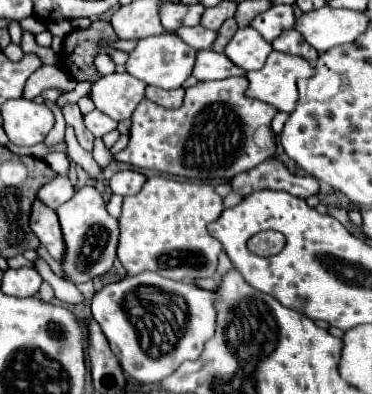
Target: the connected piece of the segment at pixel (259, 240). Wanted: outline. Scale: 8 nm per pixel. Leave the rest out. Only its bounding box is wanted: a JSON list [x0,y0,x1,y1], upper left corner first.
[248,232,284,256]

